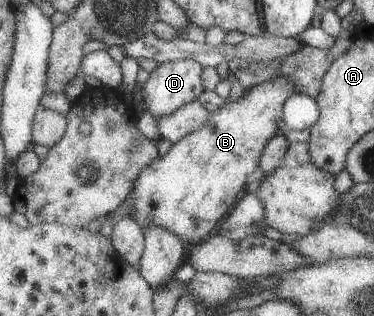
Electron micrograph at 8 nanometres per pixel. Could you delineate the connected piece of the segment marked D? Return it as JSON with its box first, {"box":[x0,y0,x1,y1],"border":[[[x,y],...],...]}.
{"box":[141,59,207,118],"border":[[[181,59],[160,63],[150,73],[150,77],[141,90],[142,100],[151,116],[158,118],[172,115],[178,108],[200,99],[207,91],[204,84],[204,68],[200,62],[193,59]]]}

